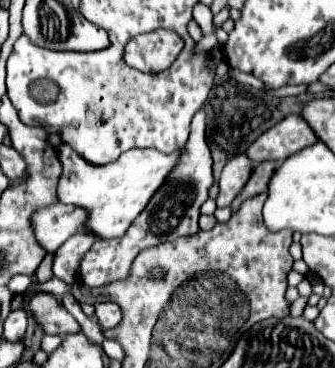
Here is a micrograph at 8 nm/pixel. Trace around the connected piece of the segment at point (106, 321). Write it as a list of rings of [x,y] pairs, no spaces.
[[[100,301],[94,307],[96,307],[96,317],[98,317],[98,321],[100,321],[104,331],[114,329],[114,327],[120,325],[122,309],[120,309],[118,303],[114,303],[114,301]]]

